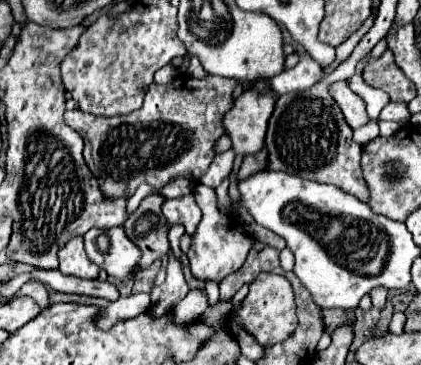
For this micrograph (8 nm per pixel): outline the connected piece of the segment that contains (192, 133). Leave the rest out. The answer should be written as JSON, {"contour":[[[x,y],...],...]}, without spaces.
{"contour":[[[178,75],[168,85],[150,83],[146,97],[144,97],[144,105],[126,117],[96,117],[92,113],[74,109],[74,111],[66,111],[64,119],[72,129],[76,129],[84,139],[90,141],[92,159],[94,159],[94,167],[96,167],[94,175],[98,177],[100,191],[114,201],[114,199],[134,195],[134,191],[142,183],[148,183],[156,189],[162,189],[164,185],[168,185],[170,181],[174,181],[178,177],[198,183],[214,159],[214,151],[212,151],[214,141],[220,135],[224,135],[222,113],[226,113],[226,109],[230,109],[232,91],[236,85],[238,85],[238,81],[232,81],[226,77],[206,75],[206,77],[198,79],[192,75]]]}

